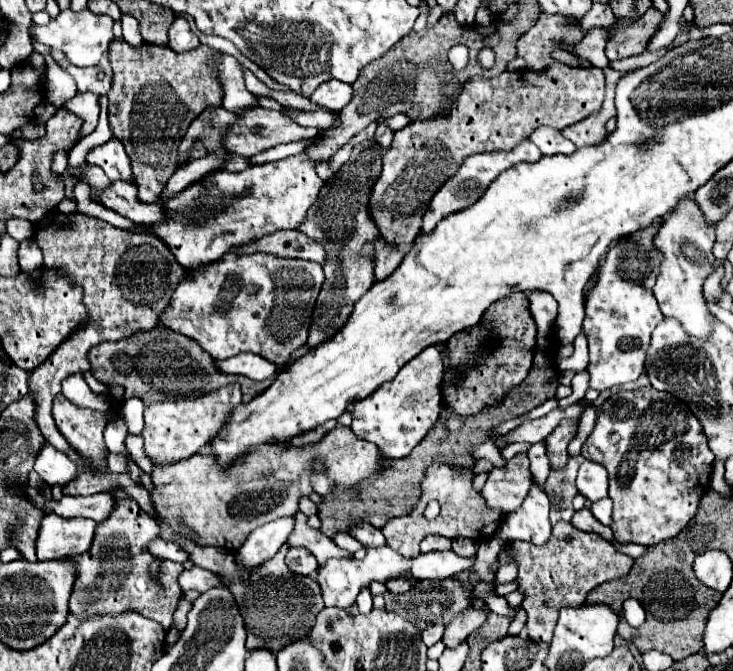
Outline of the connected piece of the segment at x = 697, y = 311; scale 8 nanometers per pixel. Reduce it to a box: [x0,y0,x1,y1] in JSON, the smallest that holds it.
[652,196,716,338]

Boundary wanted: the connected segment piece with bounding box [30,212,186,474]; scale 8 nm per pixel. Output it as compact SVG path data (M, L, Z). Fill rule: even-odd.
M52 212L42 222L38 222L38 226L34 226L34 238L42 248L44 266L62 270L70 282L78 282L84 288L84 302L90 314L90 322L86 322L82 330L76 330L42 366L30 372L30 394L36 406L36 422L44 438L54 448L68 454L68 458L80 470L96 474L96 470L88 466L88 462L66 442L66 438L62 438L52 418L52 402L42 400L54 400L60 392L60 382L66 376L84 372L90 366L86 362L86 352L92 346L106 340L118 342L130 338L132 334L152 330L158 322L158 314L162 314L166 302L170 302L170 294L186 270L178 266L166 244L158 238L154 238L152 244L148 242L140 246L128 246L126 232L120 232L112 224L88 218L84 214Z

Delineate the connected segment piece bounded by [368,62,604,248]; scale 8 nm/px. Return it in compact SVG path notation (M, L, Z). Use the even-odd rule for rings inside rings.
M552 62L544 72L502 72L496 78L470 78L458 100L454 102L450 114L446 118L430 118L430 122L410 122L406 128L394 132L394 140L390 150L382 156L382 172L372 186L368 212L376 222L376 228L382 238L398 238L398 248L410 248L414 238L420 234L422 216L430 198L440 190L442 182L450 178L464 158L480 152L508 152L526 140L538 126L566 128L592 112L600 110L604 100L604 72L600 68L570 68L560 62Z

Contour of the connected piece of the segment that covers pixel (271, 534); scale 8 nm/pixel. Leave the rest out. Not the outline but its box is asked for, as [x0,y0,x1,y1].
[234,516,294,568]

